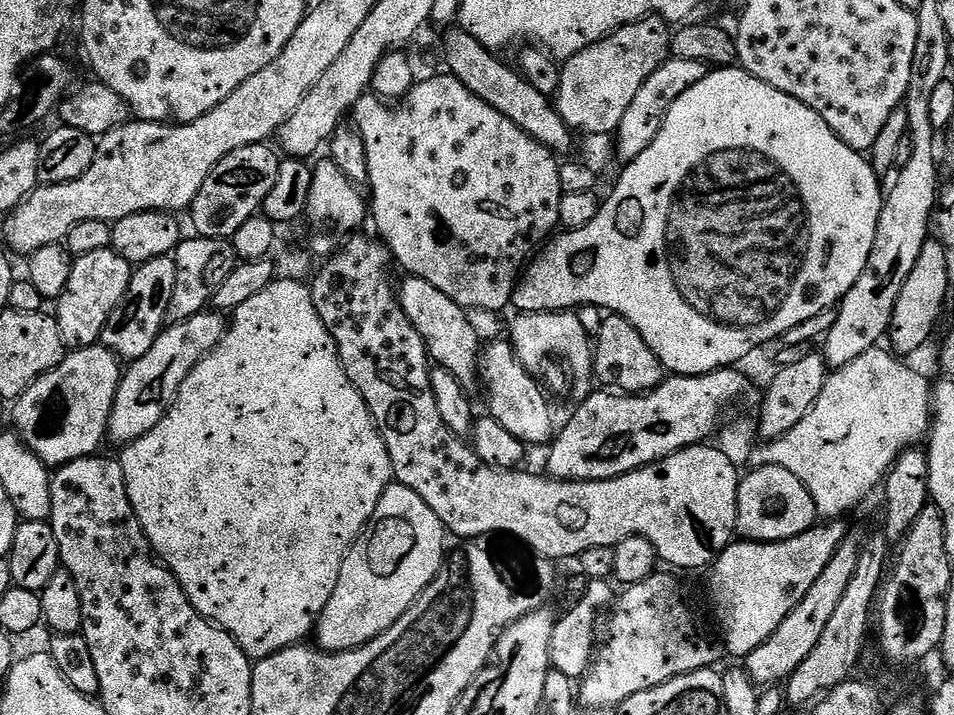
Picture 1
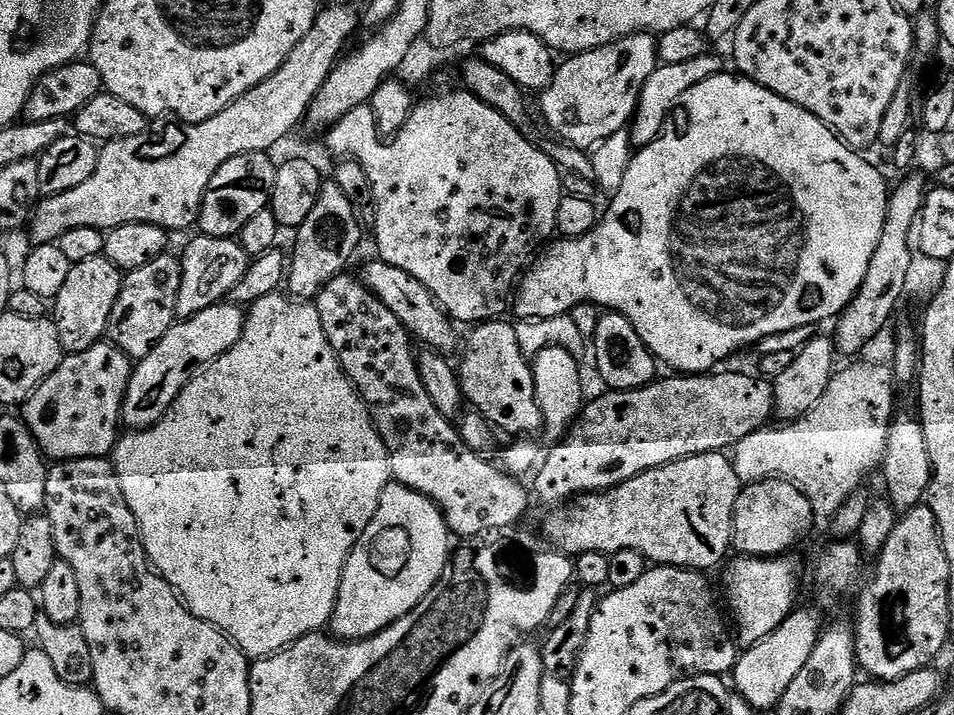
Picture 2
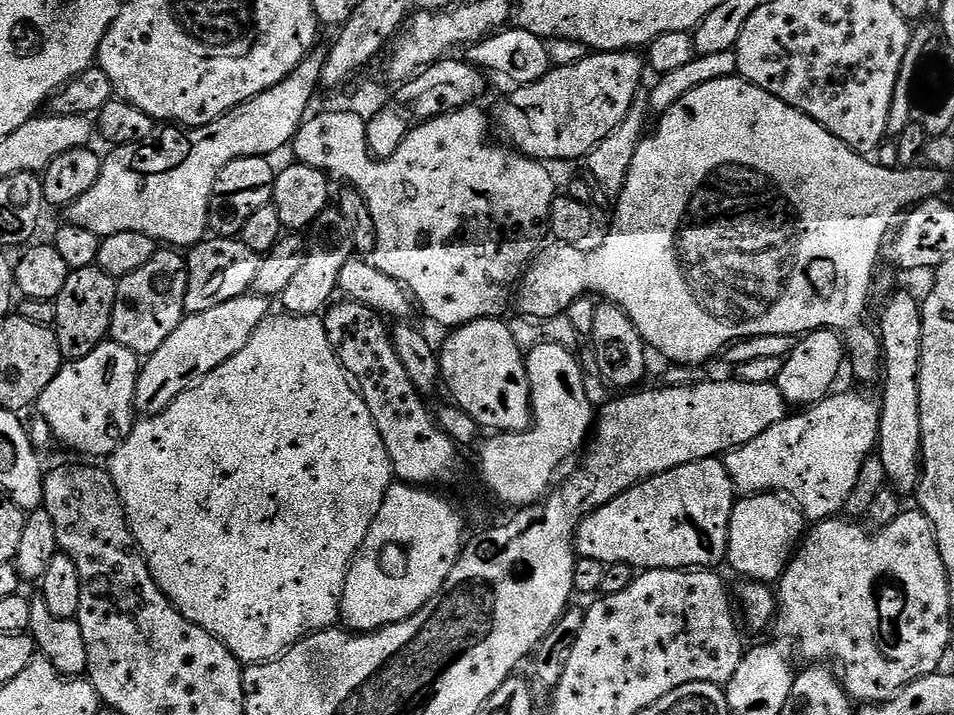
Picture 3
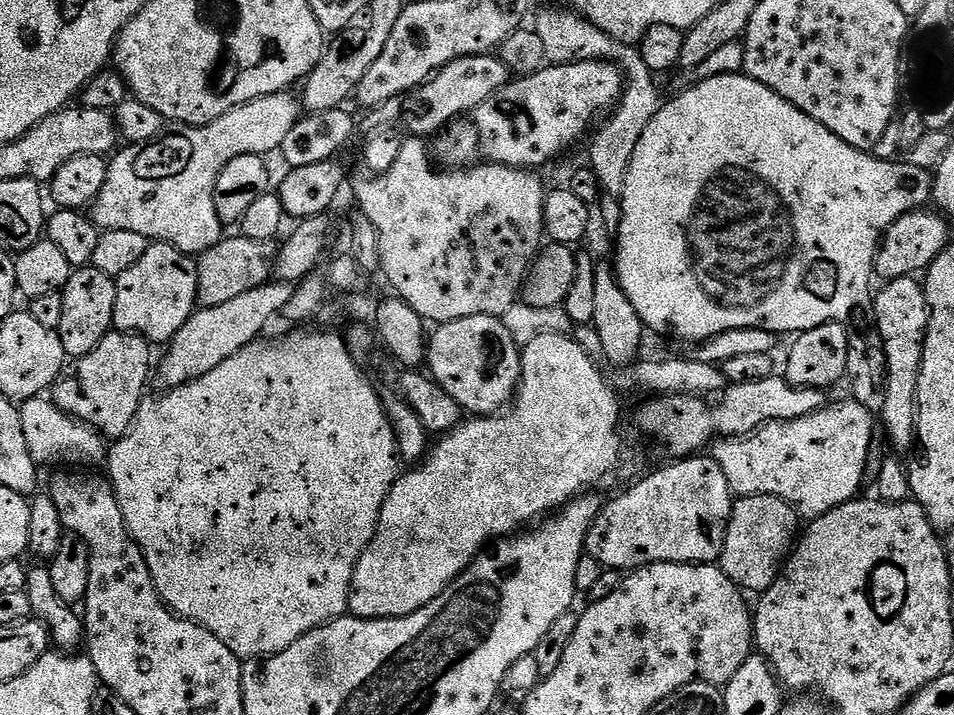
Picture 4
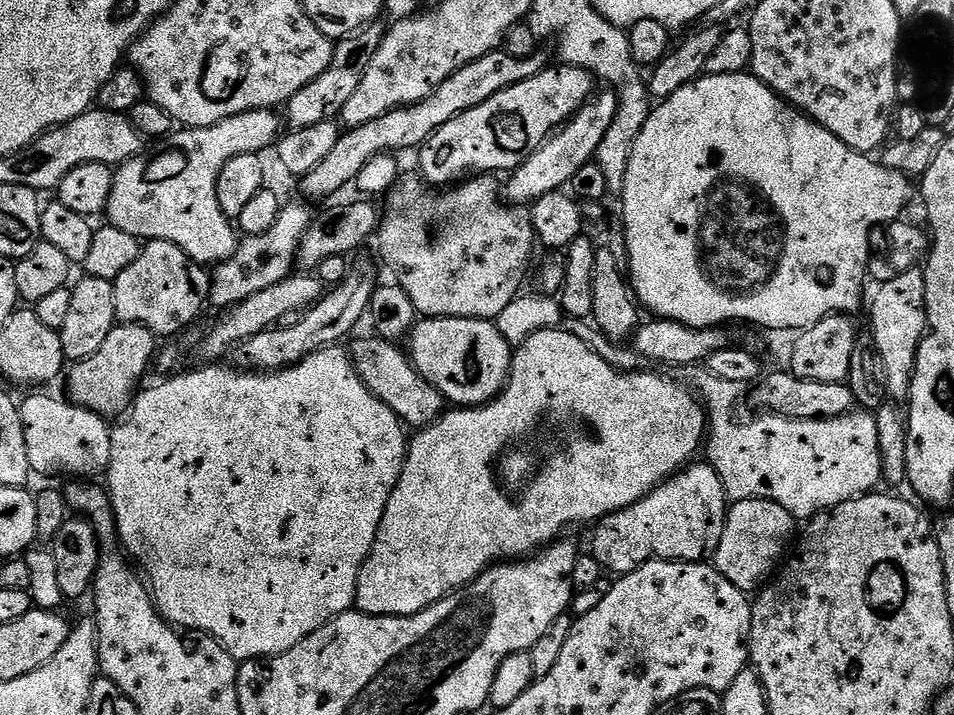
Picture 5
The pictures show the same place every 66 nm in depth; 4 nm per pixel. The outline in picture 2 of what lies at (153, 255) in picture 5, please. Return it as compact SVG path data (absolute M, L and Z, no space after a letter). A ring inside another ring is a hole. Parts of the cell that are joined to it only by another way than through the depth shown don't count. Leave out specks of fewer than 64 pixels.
M172 254L154 258L154 262L146 262L146 266L127 273L118 302L114 302L114 310L110 314L107 339L131 356L133 361L146 358L146 354L150 354L150 350L154 350L156 343L164 337L166 330L177 323L176 303L181 282L180 262Z

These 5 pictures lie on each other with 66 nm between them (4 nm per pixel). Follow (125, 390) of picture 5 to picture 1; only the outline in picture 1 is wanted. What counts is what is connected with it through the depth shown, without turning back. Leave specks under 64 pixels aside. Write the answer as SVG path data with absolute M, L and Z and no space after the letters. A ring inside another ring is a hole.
M99 342L91 344L89 348L69 351L57 368L42 374L14 402L10 420L11 423L16 423L14 425L16 435L29 451L43 464L49 466L63 466L87 456L97 455L101 451L100 443L105 443L108 434L108 423L114 398L118 394L121 375L121 361Z

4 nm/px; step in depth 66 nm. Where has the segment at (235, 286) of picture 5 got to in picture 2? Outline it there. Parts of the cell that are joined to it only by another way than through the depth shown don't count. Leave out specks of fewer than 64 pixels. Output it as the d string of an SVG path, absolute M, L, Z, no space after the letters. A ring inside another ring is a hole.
M196 234L196 237L184 248L184 253L179 253L180 269L182 270L182 282L178 286L178 302L176 303L176 314L180 320L188 320L194 314L206 310L210 306L221 303L242 280L248 269L250 257L247 250L241 246L239 239L236 238L214 238Z

